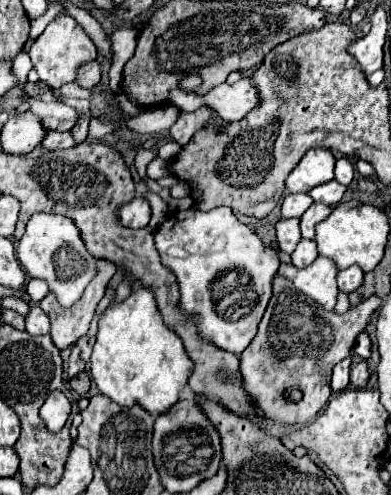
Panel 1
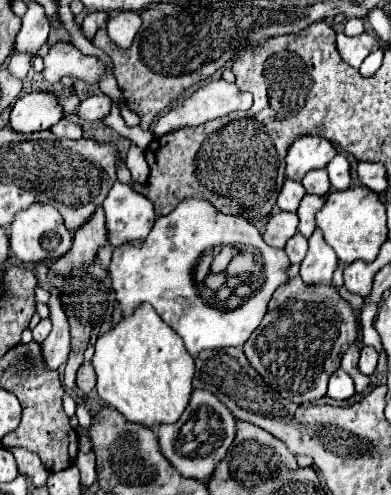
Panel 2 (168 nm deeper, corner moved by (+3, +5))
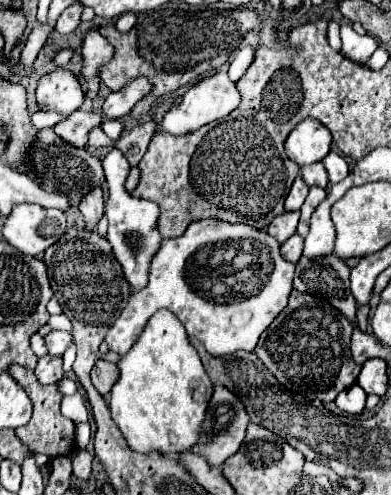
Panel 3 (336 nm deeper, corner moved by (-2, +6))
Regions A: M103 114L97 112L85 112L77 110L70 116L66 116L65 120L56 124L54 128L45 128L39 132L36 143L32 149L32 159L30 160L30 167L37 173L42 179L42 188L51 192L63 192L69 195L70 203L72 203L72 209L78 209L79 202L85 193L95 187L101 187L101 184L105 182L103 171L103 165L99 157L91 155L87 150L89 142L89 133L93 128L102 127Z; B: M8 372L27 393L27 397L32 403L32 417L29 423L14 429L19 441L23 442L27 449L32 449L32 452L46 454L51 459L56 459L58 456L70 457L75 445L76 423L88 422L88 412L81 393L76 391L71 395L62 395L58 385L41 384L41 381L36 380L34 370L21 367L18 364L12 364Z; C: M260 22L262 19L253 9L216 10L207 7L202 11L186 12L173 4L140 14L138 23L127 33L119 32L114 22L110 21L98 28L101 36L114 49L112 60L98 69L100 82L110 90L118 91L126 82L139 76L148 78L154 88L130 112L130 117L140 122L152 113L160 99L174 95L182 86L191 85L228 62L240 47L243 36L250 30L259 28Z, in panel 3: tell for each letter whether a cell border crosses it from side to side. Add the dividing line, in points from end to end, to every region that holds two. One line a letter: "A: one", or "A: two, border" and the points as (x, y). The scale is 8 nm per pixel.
A: two, border (52, 128), (66, 143), (74, 147), (86, 149)
B: two, border (63, 395), (60, 400), (59, 409), (75, 423)
C: one

